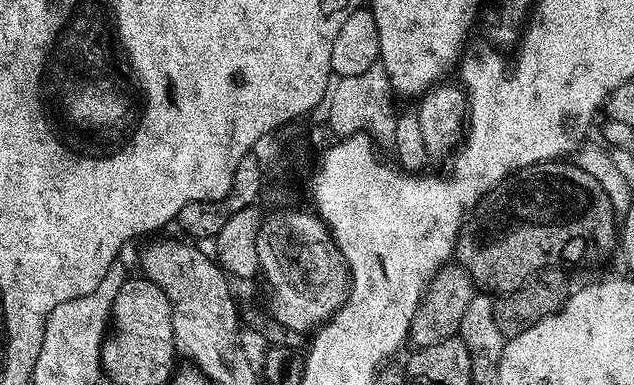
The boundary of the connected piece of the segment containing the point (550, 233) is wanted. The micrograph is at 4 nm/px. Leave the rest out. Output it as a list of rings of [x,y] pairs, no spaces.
[[[557,160],[555,162],[539,162],[533,166],[527,166],[517,170],[514,174],[509,174],[507,178],[502,178],[493,190],[485,193],[482,201],[475,207],[474,213],[467,219],[462,233],[458,239],[458,245],[454,251],[459,265],[463,266],[472,276],[472,281],[477,287],[485,286],[488,290],[504,290],[500,292],[511,292],[524,285],[529,278],[541,273],[545,268],[551,267],[561,258],[564,262],[584,262],[587,258],[604,258],[612,249],[614,251],[618,246],[618,217],[612,210],[611,202],[602,184],[590,176],[575,161]]]

